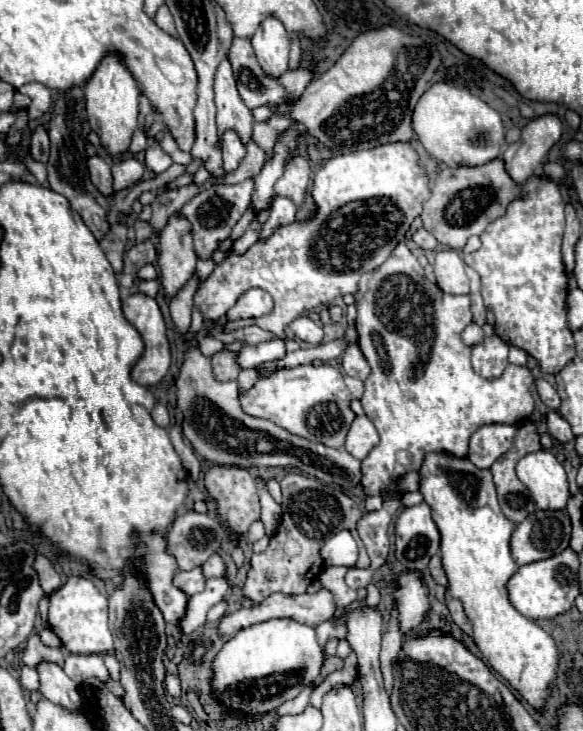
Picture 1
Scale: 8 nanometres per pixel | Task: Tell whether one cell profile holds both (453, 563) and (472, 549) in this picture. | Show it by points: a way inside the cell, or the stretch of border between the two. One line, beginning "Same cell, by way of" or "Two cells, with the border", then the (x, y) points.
Same cell, by way of (456, 544)

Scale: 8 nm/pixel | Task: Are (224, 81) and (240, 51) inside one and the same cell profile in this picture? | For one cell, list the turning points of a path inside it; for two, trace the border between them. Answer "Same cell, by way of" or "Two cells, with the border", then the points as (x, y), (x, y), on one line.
Two cells, with the border (227, 58), (229, 58), (230, 60), (236, 78), (237, 88), (240, 97), (242, 98), (242, 101), (246, 104), (246, 107), (252, 110)

